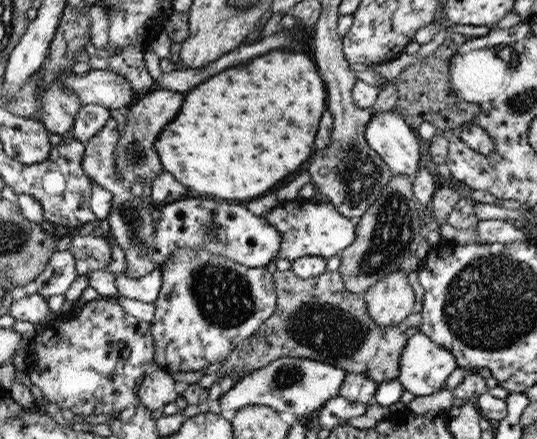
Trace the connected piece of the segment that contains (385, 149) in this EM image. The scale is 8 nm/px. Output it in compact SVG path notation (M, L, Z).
M395 110L375 112L364 129L365 141L385 160L393 177L417 177L421 159L413 127Z

